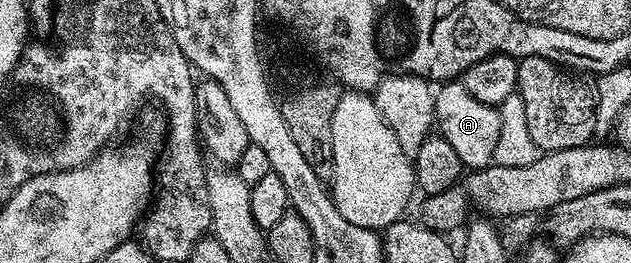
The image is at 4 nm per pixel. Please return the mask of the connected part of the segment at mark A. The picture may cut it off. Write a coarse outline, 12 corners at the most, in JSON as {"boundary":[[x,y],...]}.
{"boundary":[[461,81],[434,92],[437,134],[463,168],[493,164],[497,107]]}

